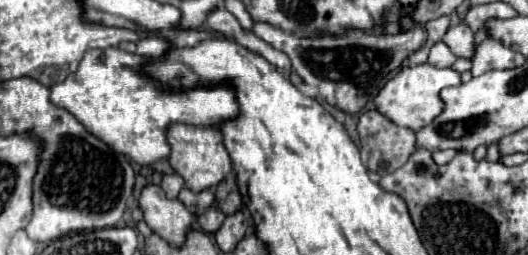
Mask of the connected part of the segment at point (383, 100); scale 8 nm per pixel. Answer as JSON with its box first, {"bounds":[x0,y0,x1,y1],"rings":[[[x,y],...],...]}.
{"bounds":[373,64,461,130],"rings":[[[419,64],[419,66],[407,66],[401,68],[373,98],[377,112],[387,116],[393,124],[411,128],[411,130],[421,130],[427,126],[435,116],[441,114],[443,102],[439,100],[439,92],[447,86],[457,86],[461,84],[459,72],[451,68],[433,68],[431,64]]]}

